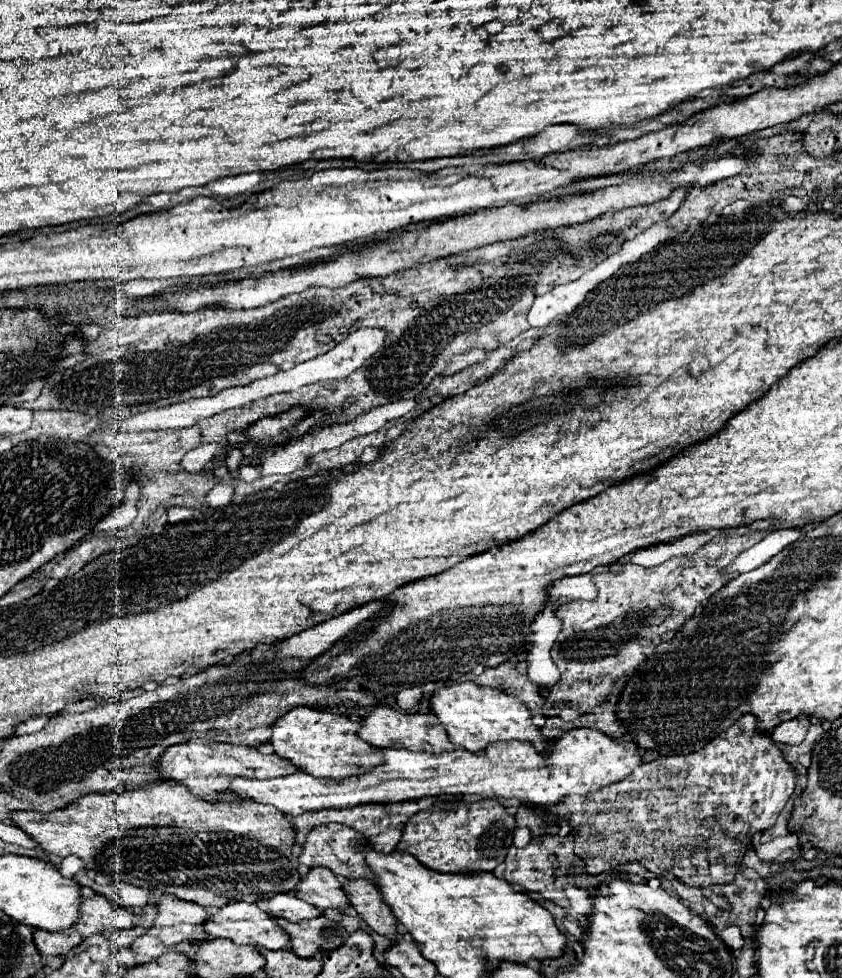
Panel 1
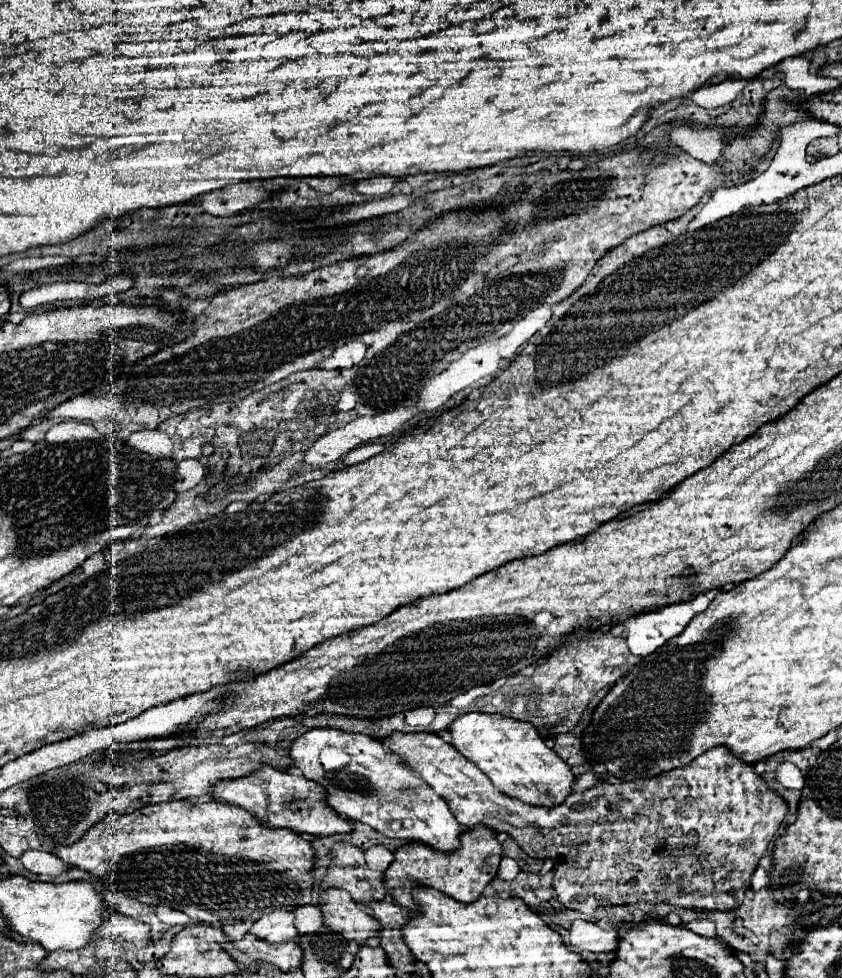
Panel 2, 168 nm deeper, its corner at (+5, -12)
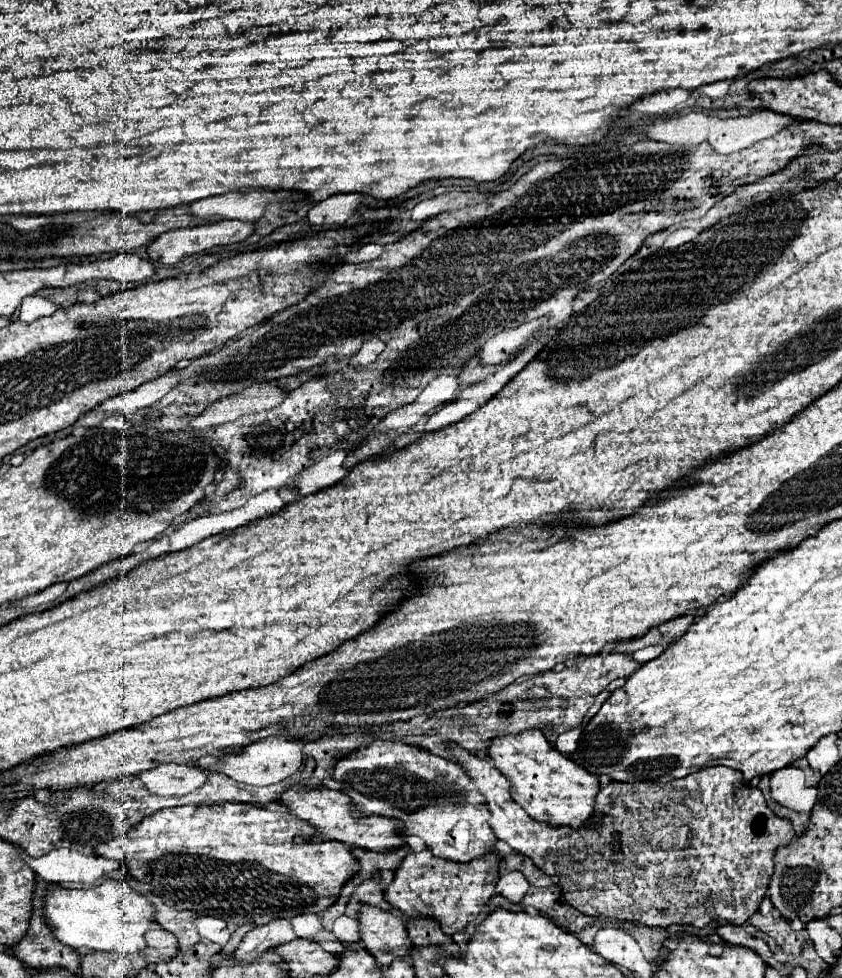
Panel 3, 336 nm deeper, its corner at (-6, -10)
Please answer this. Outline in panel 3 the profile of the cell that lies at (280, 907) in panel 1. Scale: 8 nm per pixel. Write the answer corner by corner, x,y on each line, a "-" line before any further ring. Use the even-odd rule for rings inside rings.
275,918
265,926
255,926
253,930
249,930
245,934
245,938
241,940
239,948
235,950
235,956
243,962
253,962
259,954
263,954
265,950
271,950
273,946
285,944
295,940
295,932
291,926
291,920
287,918

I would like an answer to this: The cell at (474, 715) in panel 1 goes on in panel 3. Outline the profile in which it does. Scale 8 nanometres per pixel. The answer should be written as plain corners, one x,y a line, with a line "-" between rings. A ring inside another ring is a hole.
535,728
535,730
525,730
523,734
513,734
513,736
499,736
493,738
487,750
487,758
495,764
495,768
511,782
511,798
535,820
547,822
551,826
571,826
571,828
581,828
589,816
593,814
593,804
595,804
595,794
599,792
599,776
583,770
579,764
575,764
567,754
559,752
555,746
549,744
545,734

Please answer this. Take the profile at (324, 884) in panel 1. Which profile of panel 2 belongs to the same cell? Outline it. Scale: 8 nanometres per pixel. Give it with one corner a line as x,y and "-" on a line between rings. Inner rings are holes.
332,888
324,894
330,898
328,904
320,906
326,928
342,934
348,942
356,942
358,946
364,946
368,938
380,936
380,922
354,902
348,892

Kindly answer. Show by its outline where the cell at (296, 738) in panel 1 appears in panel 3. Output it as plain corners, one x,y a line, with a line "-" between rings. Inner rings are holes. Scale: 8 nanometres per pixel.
373,740
353,750
351,754
339,758
335,762
331,778
343,786
341,792
351,798
355,814
377,814
401,820
403,836
419,836
427,844
427,848
431,848
431,852
439,858
455,862
471,862
473,858
487,854
487,850
495,850
497,838
487,822
489,810
475,808
485,804
485,798
477,792
477,788
471,784
461,766
457,766
447,758
435,756
431,752
425,752
417,746
409,746
403,742

